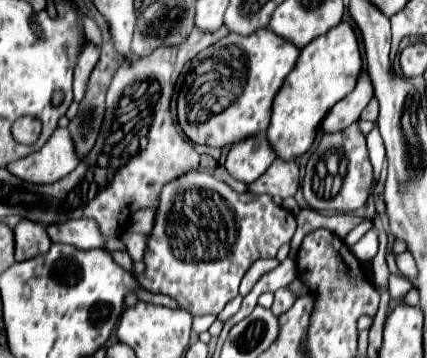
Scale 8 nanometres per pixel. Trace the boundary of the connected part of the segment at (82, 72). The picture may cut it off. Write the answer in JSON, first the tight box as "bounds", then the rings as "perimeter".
{"bounds":[73,43,99,103],"perimeter":[[[85,43],[83,51],[81,51],[81,61],[75,67],[75,81],[73,81],[73,91],[75,91],[75,101],[81,103],[81,99],[85,97],[85,89],[87,89],[87,81],[91,71],[95,69],[99,61],[99,49],[93,43]]]}

